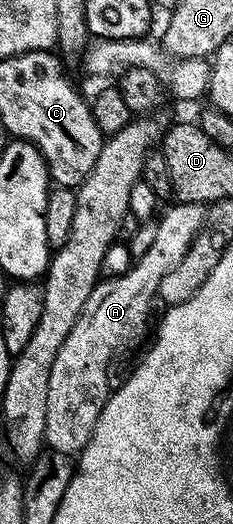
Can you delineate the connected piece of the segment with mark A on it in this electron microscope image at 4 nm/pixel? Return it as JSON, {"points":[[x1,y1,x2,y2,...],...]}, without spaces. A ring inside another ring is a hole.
{"points":[[190,202,173,204,165,215,162,213,156,219,158,232,155,244,132,263,125,275,98,281,91,296,87,296,87,304,79,320,75,320,75,328,71,328,71,336,63,340,63,348,59,348,59,356,55,356,55,364,51,364,51,384,47,384,47,424,45,425,45,446,48,449,77,456,93,438,93,429,111,393,107,384,107,364,111,364,111,360,118,352,126,349,125,345,128,342,135,341,144,332,145,325,149,322,149,305,157,298,159,280,163,280,163,276,167,276,167,272,171,272,171,268,175,268,179,260,183,260,191,240,195,240,203,224,205,211,205,206]]}

